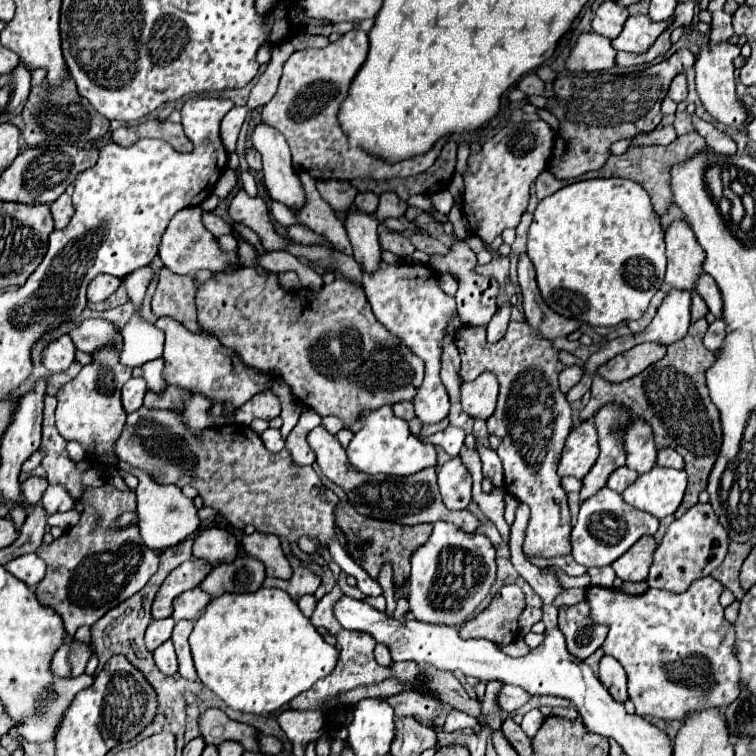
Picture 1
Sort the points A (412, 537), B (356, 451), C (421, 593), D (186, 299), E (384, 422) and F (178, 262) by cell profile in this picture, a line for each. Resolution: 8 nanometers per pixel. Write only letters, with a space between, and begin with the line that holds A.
A
B E
C
D
F

